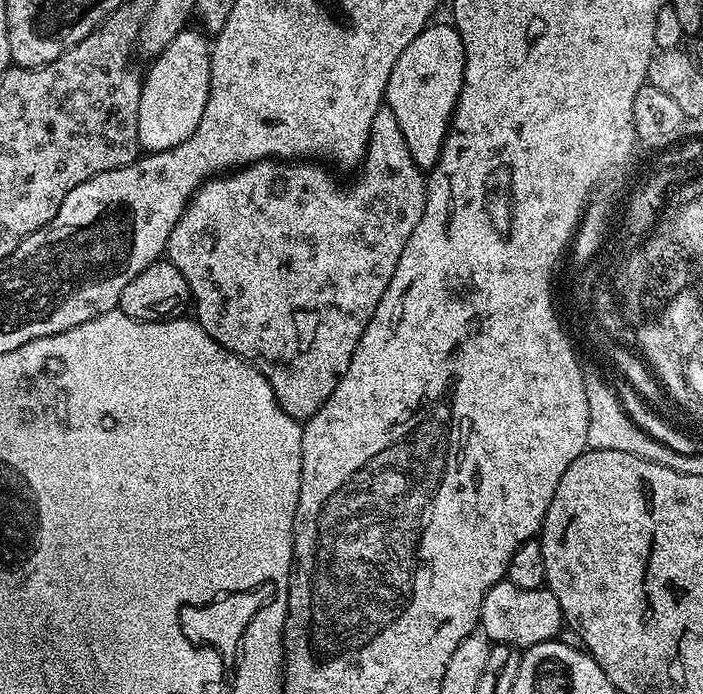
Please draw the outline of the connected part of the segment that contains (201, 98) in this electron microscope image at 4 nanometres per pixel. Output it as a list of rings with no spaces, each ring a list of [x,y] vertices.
[[[194,28],[182,29],[178,38],[151,61],[152,69],[143,77],[138,102],[138,138],[145,153],[177,148],[198,130],[198,122],[202,122],[210,94],[212,50],[209,37],[203,31],[195,32]]]

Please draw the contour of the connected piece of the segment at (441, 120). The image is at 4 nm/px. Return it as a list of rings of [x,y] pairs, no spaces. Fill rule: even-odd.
[[[429,23],[422,29],[418,38],[402,50],[402,58],[394,62],[394,70],[390,70],[390,82],[384,91],[386,106],[398,118],[398,126],[402,126],[402,134],[406,138],[406,144],[410,146],[410,152],[421,170],[431,170],[440,160],[440,151],[444,146],[444,139],[448,136],[448,130],[452,127],[452,116],[456,113],[456,103],[460,98],[460,91],[464,86],[464,67],[466,66],[466,54],[462,46],[462,38],[458,30],[451,23]]]

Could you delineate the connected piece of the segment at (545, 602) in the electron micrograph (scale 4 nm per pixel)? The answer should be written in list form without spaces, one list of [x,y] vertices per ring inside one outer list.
[[[505,578],[484,595],[479,627],[492,644],[512,644],[523,650],[557,639],[565,622],[562,606],[558,606],[558,598],[554,598],[547,586],[538,590],[522,590],[522,586],[514,586]]]

